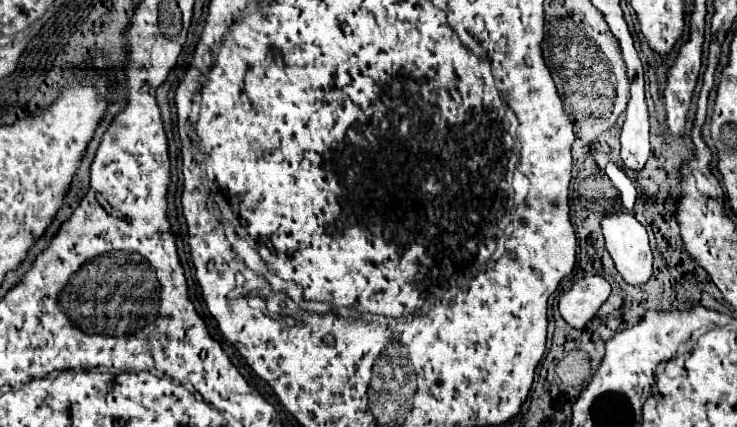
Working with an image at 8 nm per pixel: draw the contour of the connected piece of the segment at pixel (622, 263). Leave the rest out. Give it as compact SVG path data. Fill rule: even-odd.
M630 213L604 217L602 231L606 249L628 285L644 285L652 277L652 251L646 229Z

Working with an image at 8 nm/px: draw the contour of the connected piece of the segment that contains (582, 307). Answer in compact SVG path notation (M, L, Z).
M590 275L578 279L568 293L558 301L558 311L562 319L574 327L582 329L596 315L602 303L610 295L610 283L600 275Z

